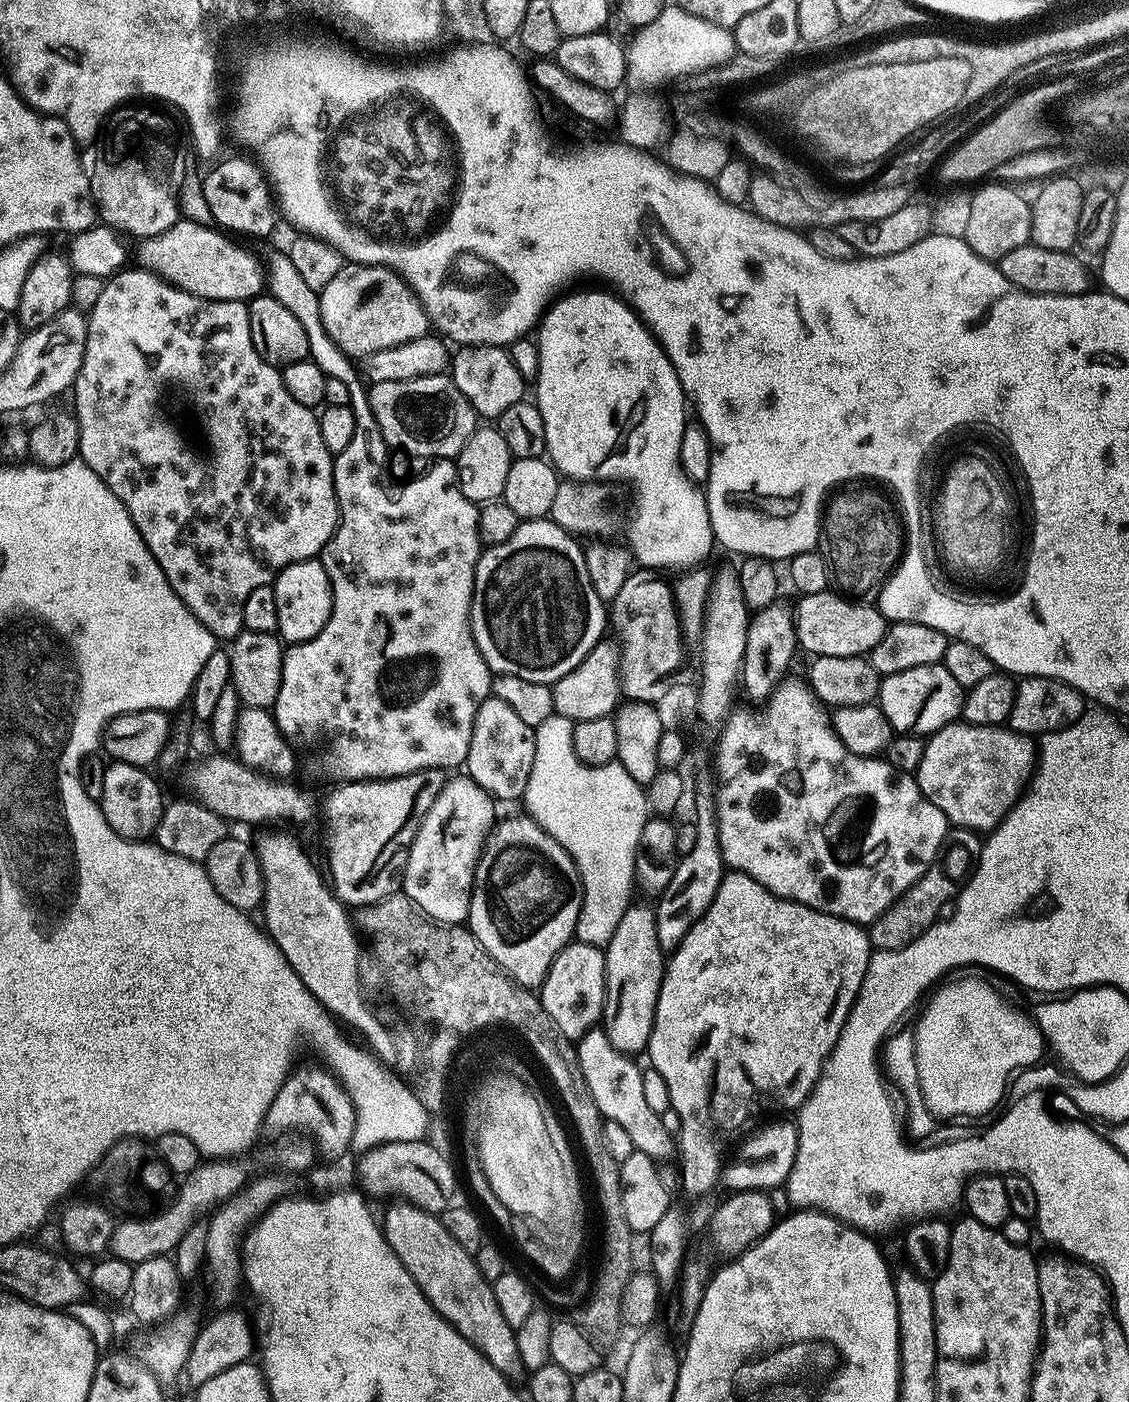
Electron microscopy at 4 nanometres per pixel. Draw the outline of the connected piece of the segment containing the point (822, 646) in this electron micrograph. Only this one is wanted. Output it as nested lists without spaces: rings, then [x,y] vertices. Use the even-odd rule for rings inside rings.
[[[836,590],[800,596],[794,604],[796,642],[801,649],[818,656],[864,656],[871,653],[886,627],[886,616],[868,602],[857,602]]]

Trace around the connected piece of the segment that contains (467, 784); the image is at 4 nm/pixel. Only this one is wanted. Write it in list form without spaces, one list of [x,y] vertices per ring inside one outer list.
[[[456,774],[453,778],[445,779],[444,788],[438,794],[438,798],[434,798],[434,802],[430,806],[430,810],[425,814],[424,820],[420,823],[418,834],[414,838],[414,842],[409,845],[409,862],[407,863],[407,889],[406,893],[409,894],[411,900],[416,903],[417,908],[424,913],[427,919],[441,924],[441,925],[463,925],[468,919],[468,907],[472,901],[472,884],[476,881],[476,867],[480,861],[480,853],[484,851],[485,843],[497,823],[498,815],[496,816],[497,801],[486,790],[482,790],[482,786],[478,786],[466,774]]]

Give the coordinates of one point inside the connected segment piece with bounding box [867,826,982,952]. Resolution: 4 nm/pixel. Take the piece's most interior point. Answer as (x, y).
(917, 908)

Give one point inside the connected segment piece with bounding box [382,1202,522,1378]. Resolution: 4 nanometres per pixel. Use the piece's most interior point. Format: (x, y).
(448, 1276)

